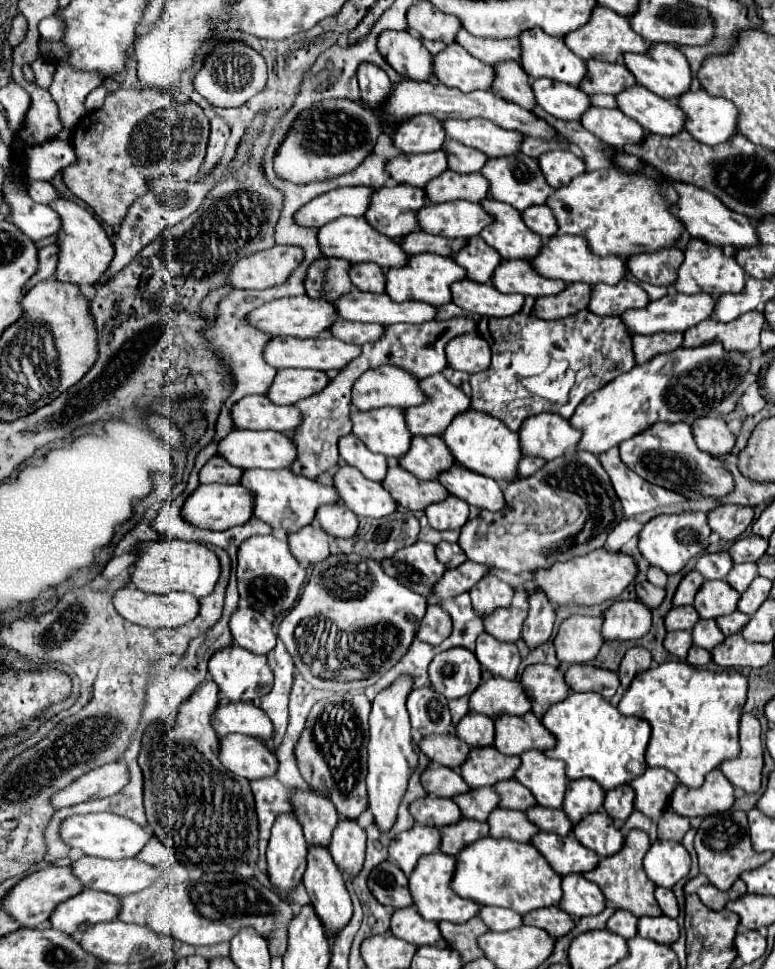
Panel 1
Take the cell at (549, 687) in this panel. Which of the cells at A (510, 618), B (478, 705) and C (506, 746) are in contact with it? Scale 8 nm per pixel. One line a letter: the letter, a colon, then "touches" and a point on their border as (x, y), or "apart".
A: apart
B: touches (526, 694)
C: touches (535, 715)

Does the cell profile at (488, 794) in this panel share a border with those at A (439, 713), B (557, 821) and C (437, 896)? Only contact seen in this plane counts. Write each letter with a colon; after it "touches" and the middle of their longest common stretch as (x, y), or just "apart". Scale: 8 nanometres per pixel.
A: apart
B: apart
C: apart

